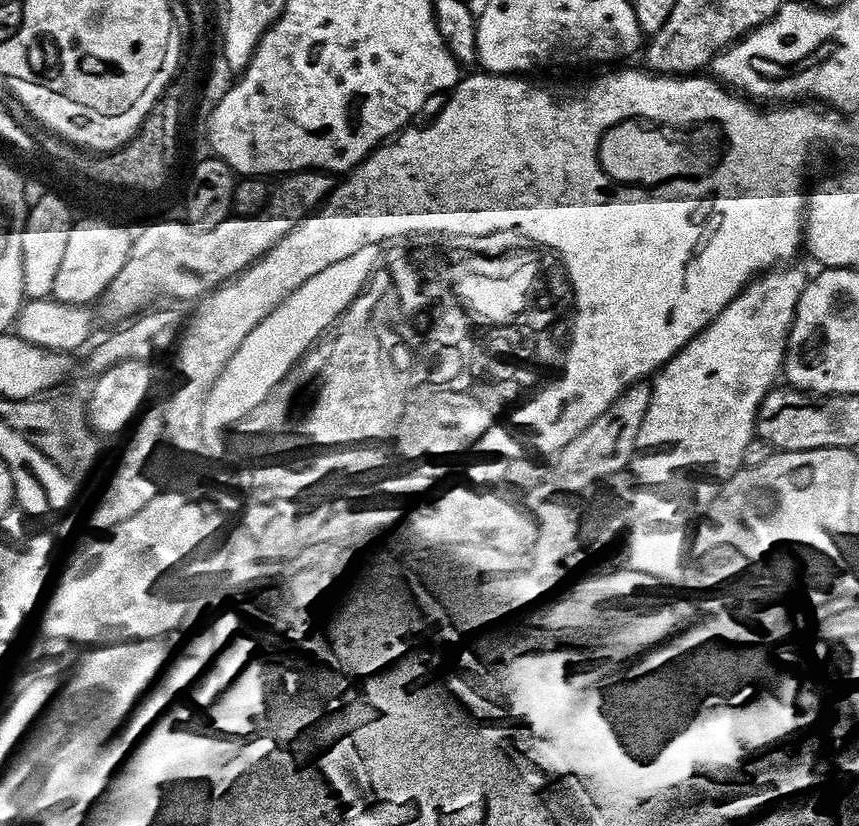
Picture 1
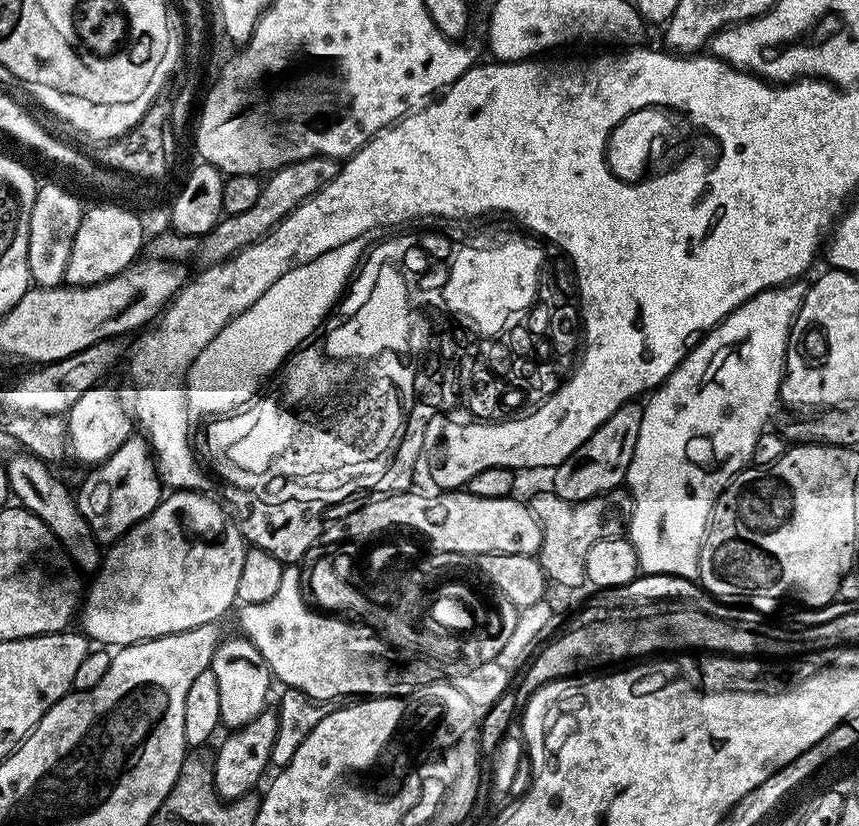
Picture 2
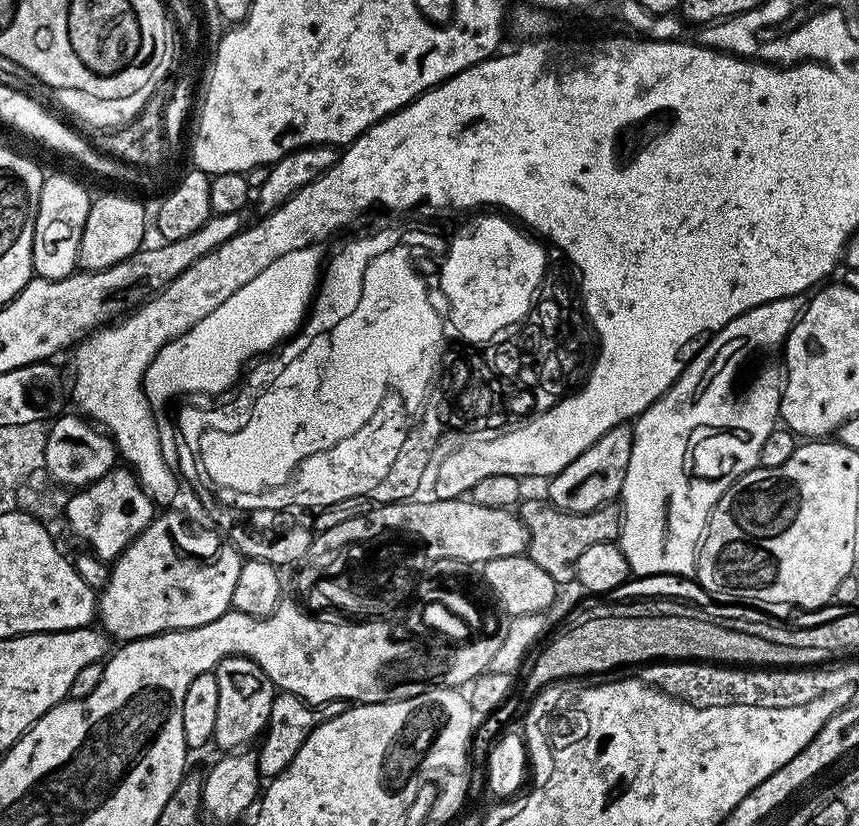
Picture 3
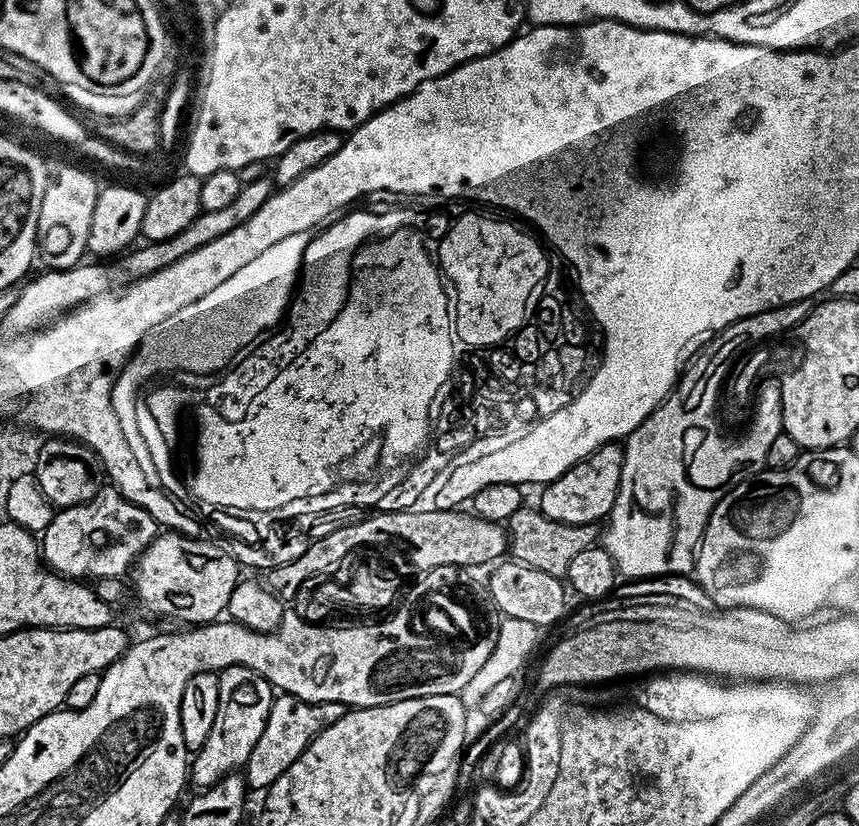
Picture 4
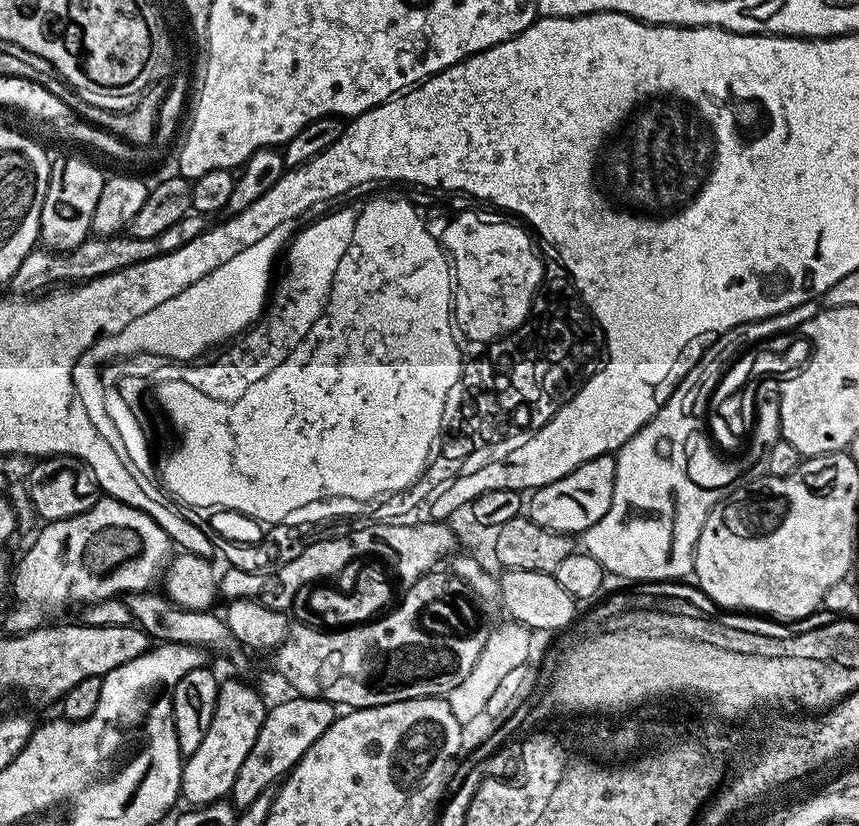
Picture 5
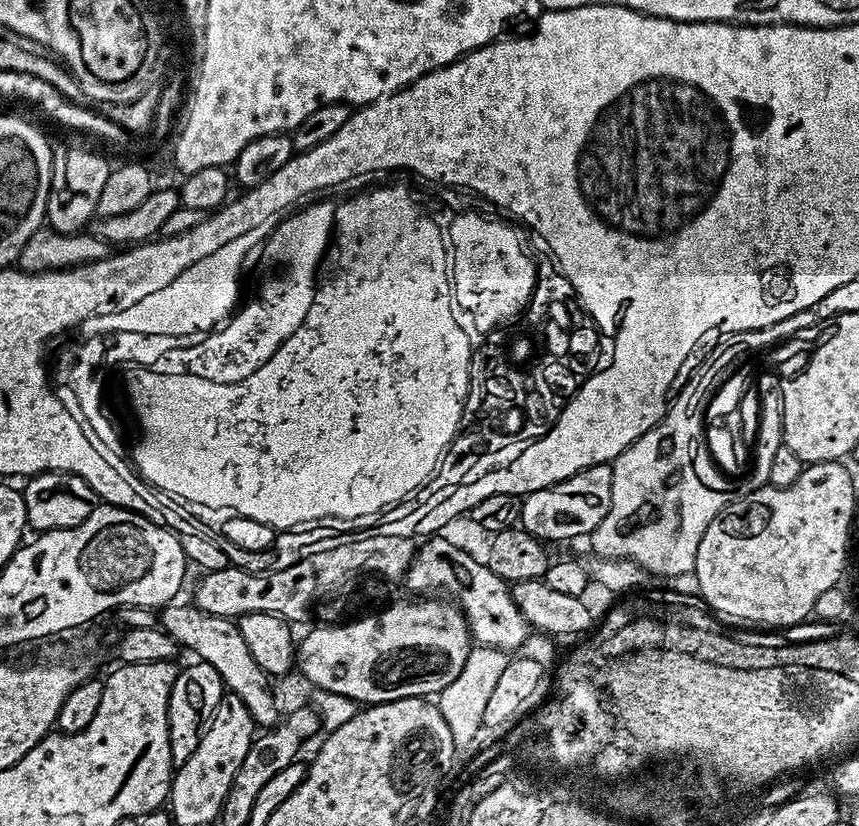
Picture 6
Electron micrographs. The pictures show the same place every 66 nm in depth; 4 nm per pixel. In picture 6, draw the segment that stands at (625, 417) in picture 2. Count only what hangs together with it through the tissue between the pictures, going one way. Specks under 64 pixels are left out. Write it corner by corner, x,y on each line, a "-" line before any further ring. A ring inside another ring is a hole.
611,463
595,464
589,468
583,468
581,472
575,472
570,478
566,478
557,484
546,486
542,490
534,490
523,497
520,505
519,527
524,528
540,540
551,542
551,540
576,540
579,536
587,537
606,518
610,510
610,498
614,486
614,474

